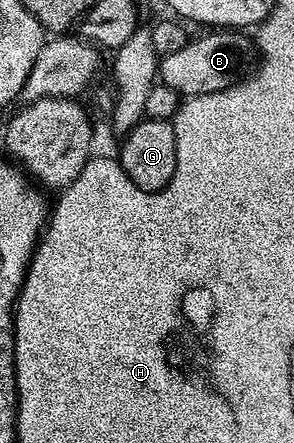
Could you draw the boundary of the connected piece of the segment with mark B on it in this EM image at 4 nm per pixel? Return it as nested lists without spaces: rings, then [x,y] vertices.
[[[217,28],[205,32],[202,38],[190,37],[180,52],[160,59],[159,82],[167,89],[174,90],[185,98],[197,98],[201,94],[210,94],[234,86],[250,73],[255,62],[255,46],[244,38],[244,33],[229,28]]]

